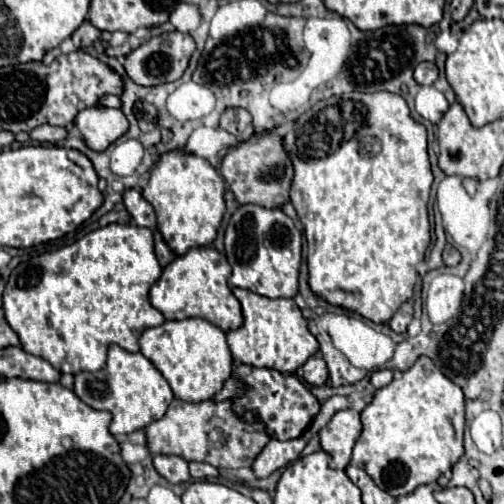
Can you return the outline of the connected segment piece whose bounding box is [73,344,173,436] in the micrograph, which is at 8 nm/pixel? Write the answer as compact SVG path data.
M117 344L109 346L107 364L101 370L75 374L73 392L91 408L107 410L113 414L109 430L115 436L147 428L151 422L159 420L173 402L173 392L161 372L141 352L131 354Z

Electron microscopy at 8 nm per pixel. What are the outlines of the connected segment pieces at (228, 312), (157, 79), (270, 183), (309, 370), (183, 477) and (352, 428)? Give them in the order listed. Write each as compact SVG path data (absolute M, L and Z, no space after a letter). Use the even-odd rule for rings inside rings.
M193 248L185 256L177 256L155 282L149 292L151 304L165 316L165 320L185 320L203 318L223 332L231 332L243 326L241 304L233 296L227 280L231 276L231 266L223 254L213 248Z
M165 32L161 36L151 38L149 42L141 44L137 50L133 50L123 66L127 70L127 74L141 86L157 86L157 84L165 84L165 82L173 82L179 80L183 76L183 72L189 66L189 58L195 52L195 40L191 38L191 34L183 34L183 32Z
M263 132L255 138L233 146L219 162L219 174L229 184L239 204L257 204L265 208L283 208L289 202L289 190L293 182L293 164L283 148L283 138L277 132Z
M319 354L311 356L311 358L305 362L305 366L303 366L303 378L305 378L305 382L311 384L311 386L323 386L323 384L327 382L329 370L327 370L325 360L323 360Z
M157 454L157 456L153 456L153 464L155 464L155 470L159 470L159 474L165 476L173 484L181 484L191 478L189 468L187 468L187 460L183 460L181 456Z
M353 408L335 412L325 428L321 428L321 448L331 456L331 468L343 470L351 460L351 450L361 434L359 412Z

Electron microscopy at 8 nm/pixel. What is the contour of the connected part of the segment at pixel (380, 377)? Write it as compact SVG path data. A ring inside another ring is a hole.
M385 368L385 370L377 370L377 372L373 372L369 384L371 384L373 388L383 388L383 386L387 386L391 380L393 380L393 372Z

